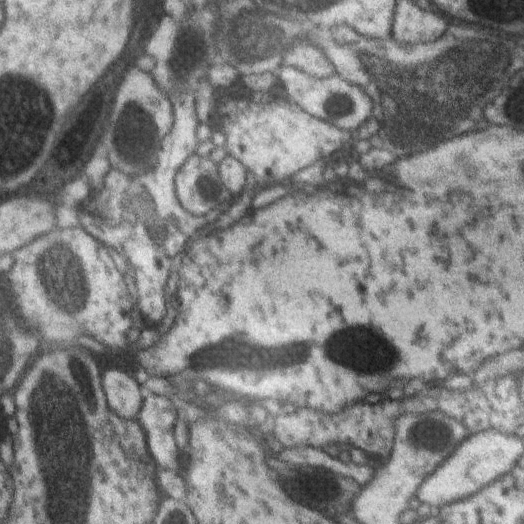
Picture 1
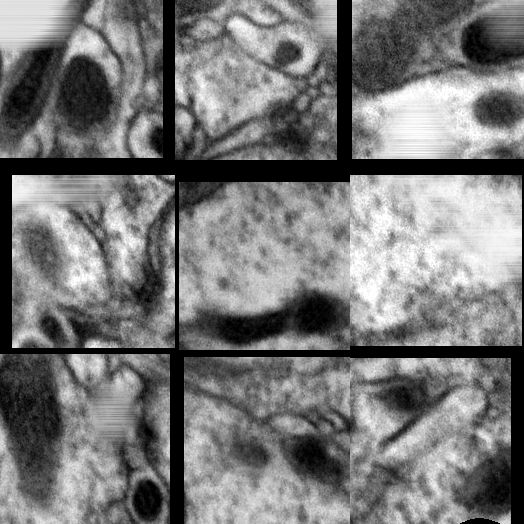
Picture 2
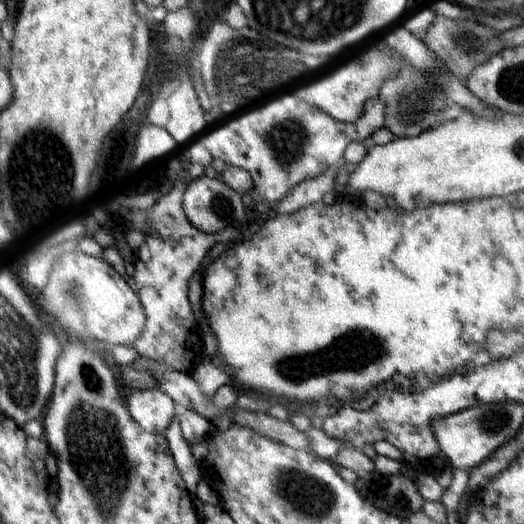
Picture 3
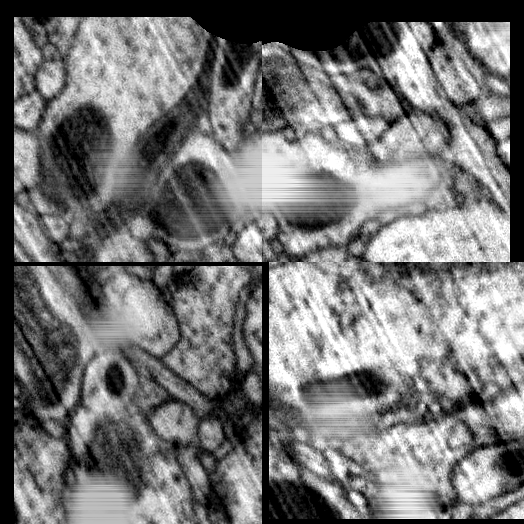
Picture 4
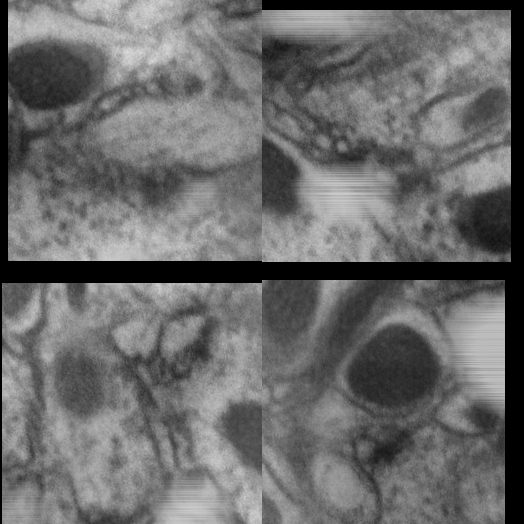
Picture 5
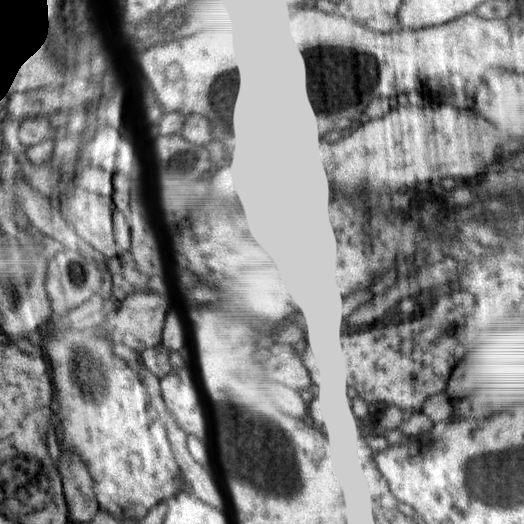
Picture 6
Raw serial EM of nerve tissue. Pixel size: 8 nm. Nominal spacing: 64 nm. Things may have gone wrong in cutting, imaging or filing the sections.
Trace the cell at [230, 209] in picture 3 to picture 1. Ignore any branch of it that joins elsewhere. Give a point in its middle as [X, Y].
[199, 187]

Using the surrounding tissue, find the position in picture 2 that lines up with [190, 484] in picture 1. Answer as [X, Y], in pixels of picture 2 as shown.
[161, 456]

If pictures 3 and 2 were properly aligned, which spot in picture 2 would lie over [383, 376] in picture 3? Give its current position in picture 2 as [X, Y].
[325, 341]

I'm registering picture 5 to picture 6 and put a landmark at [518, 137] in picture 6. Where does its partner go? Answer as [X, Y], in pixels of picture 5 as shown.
[260, 133]

